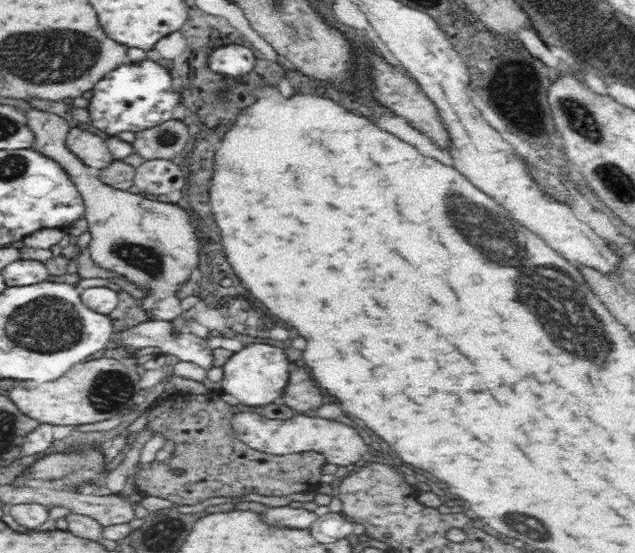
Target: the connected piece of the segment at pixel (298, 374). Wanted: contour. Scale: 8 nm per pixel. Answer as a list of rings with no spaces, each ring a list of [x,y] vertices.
[[[294,367],[290,371],[288,383],[283,391],[279,402],[298,414],[306,413],[310,409],[315,410],[322,405],[322,395],[320,395],[318,387],[314,385],[312,377],[300,367]]]

